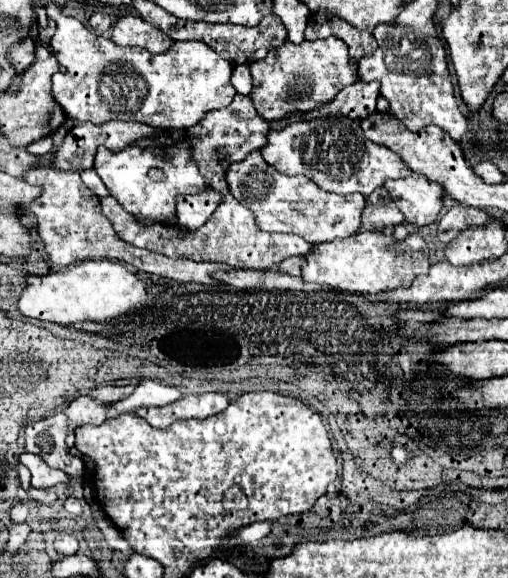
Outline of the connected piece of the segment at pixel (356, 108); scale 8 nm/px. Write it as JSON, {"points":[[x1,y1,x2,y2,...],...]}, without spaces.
{"points":[[355,81,347,87,343,87,335,99,305,111,305,113,291,113,283,119,275,119,275,121,267,121,269,129,283,129,291,123,301,123,301,121,311,121,311,119,319,119,319,117,329,117,329,115,343,115,349,119,365,119,375,111,375,101,379,97,379,83,371,81]]}

